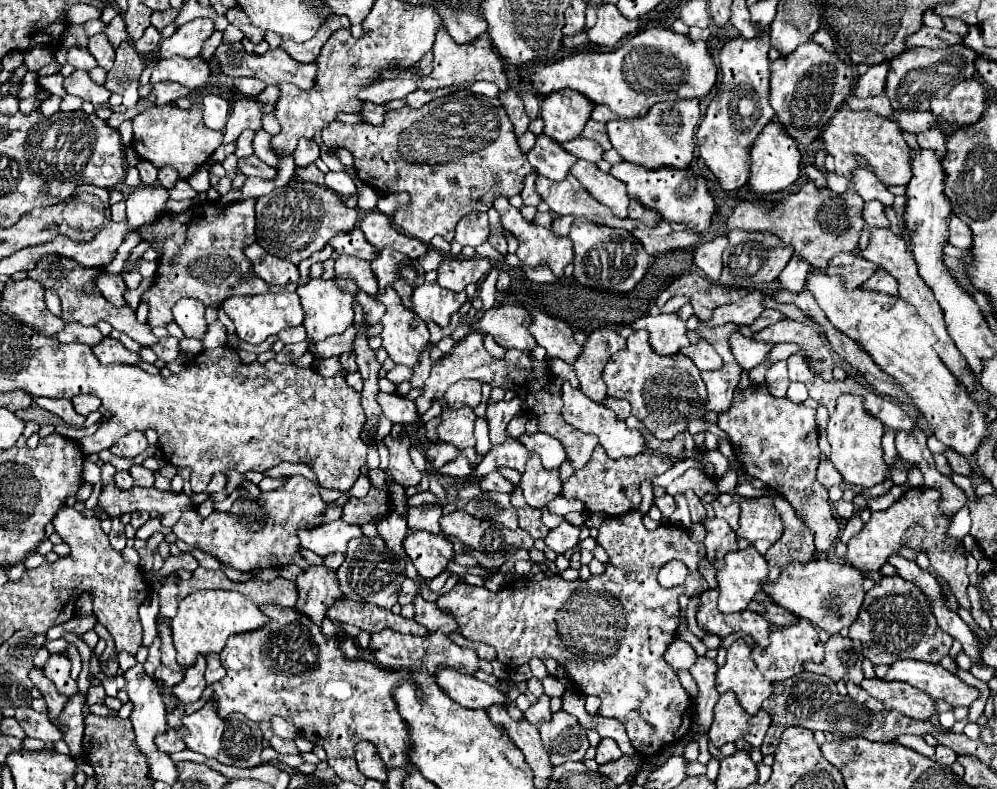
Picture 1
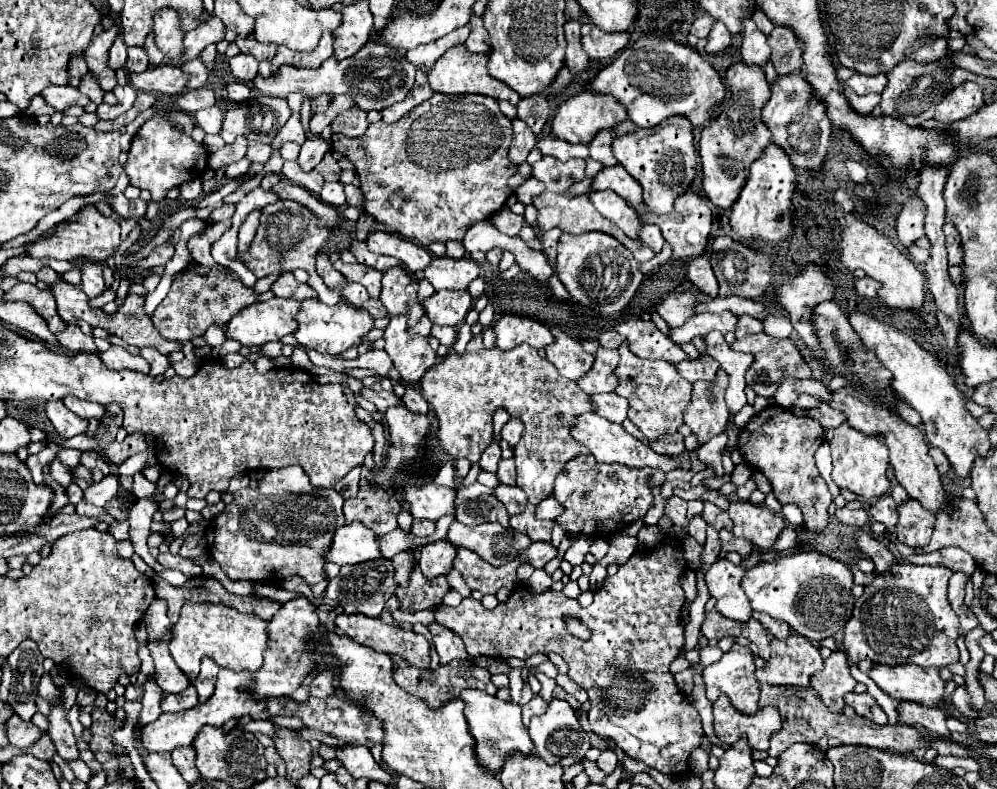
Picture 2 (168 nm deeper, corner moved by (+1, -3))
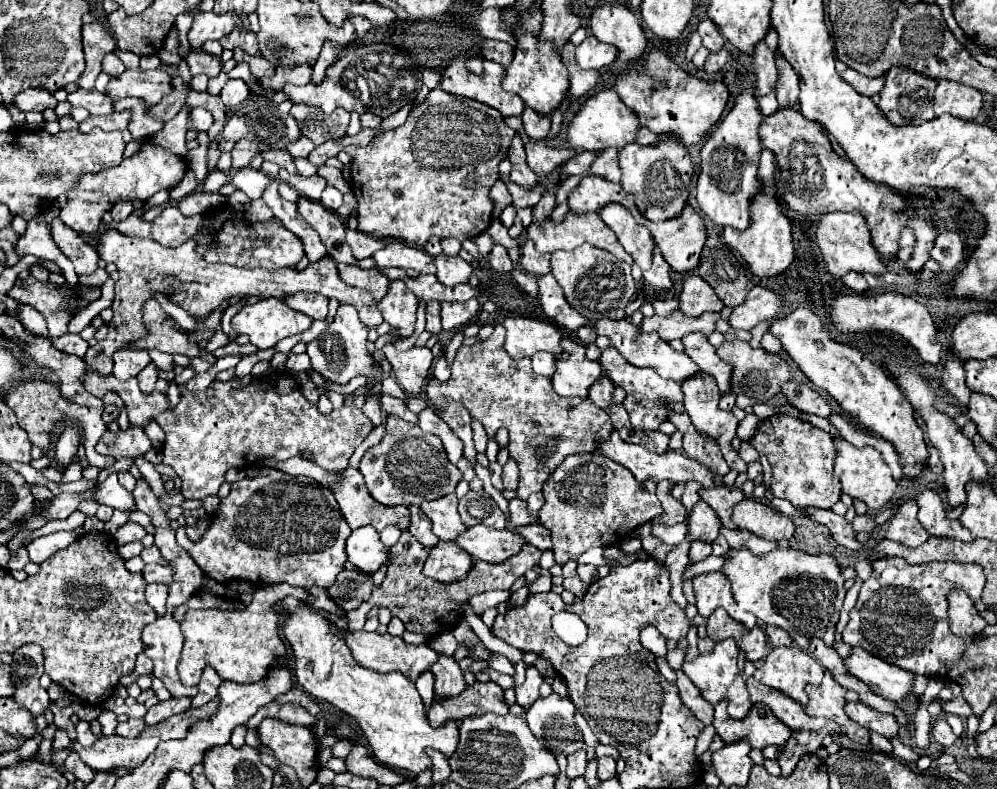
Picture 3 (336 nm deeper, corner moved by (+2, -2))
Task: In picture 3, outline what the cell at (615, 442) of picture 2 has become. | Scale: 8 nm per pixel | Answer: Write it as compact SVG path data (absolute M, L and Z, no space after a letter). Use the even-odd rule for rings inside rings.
M615 431L611 433L611 437L609 437L607 441L595 439L595 443L597 443L597 451L595 451L595 453L605 455L605 457L617 461L619 465L627 467L627 469L635 475L637 481L647 481L647 479L651 479L651 481L655 481L655 483L659 483L659 481L663 481L663 479L673 481L673 483L699 481L703 487L713 487L713 475L711 475L711 471L709 471L707 467L699 465L697 461L691 461L689 457L685 457L685 455L681 455L681 453L667 451L667 453L663 453L663 455L657 455L657 453L647 451L647 449L641 447L641 445L633 445L633 443L623 441L623 439L619 437L619 433L615 433Z

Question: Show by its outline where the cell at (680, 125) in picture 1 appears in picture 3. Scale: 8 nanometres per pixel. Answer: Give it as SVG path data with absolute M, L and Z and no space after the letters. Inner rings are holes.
M661 137L659 143L641 147L637 143L625 145L619 151L621 187L635 195L635 203L649 221L665 221L677 217L689 197L689 185L693 177L693 163L687 147L675 137Z

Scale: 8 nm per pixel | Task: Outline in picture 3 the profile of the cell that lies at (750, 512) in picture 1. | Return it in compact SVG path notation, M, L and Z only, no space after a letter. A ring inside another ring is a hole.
M745 497L735 505L733 523L737 525L737 529L747 529L757 537L765 537L767 541L791 539L791 535L795 533L795 525L789 517L781 515L771 505L751 497Z

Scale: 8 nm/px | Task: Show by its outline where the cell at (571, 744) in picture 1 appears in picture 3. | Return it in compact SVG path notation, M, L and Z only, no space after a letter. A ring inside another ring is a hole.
M551 693L549 697L539 697L527 711L525 719L537 741L543 741L543 745L547 745L557 757L571 755L585 745L583 733L575 727L573 715L575 705L569 699Z

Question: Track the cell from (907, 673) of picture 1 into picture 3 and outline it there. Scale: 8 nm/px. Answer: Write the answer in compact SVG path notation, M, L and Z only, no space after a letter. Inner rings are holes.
M855 647L851 657L845 659L845 667L851 675L867 683L871 691L895 703L911 695L917 677L915 673L907 673L905 669L899 669L899 665L891 665L879 657L873 657L859 647Z

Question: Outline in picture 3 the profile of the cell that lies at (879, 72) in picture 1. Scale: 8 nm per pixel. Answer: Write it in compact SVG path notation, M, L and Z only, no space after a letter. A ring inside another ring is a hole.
M847 69L843 75L841 75L855 91L859 91L861 95L867 95L867 97L871 97L871 95L875 95L875 93L879 93L881 91L881 87L883 87L883 83L885 83L885 77L859 77L859 73L855 73L853 69Z

